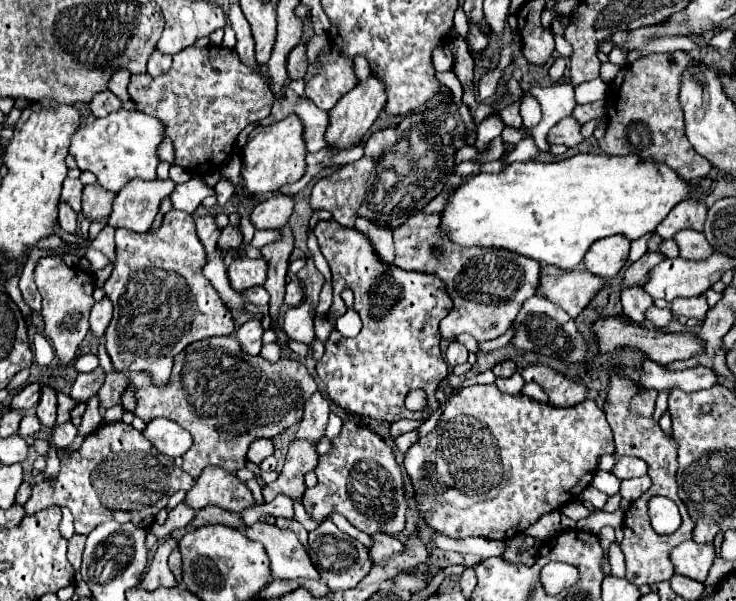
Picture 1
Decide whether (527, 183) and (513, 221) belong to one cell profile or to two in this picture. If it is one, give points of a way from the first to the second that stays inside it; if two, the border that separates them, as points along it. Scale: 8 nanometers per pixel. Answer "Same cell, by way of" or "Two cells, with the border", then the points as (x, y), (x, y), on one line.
Same cell, by way of (519, 202)

